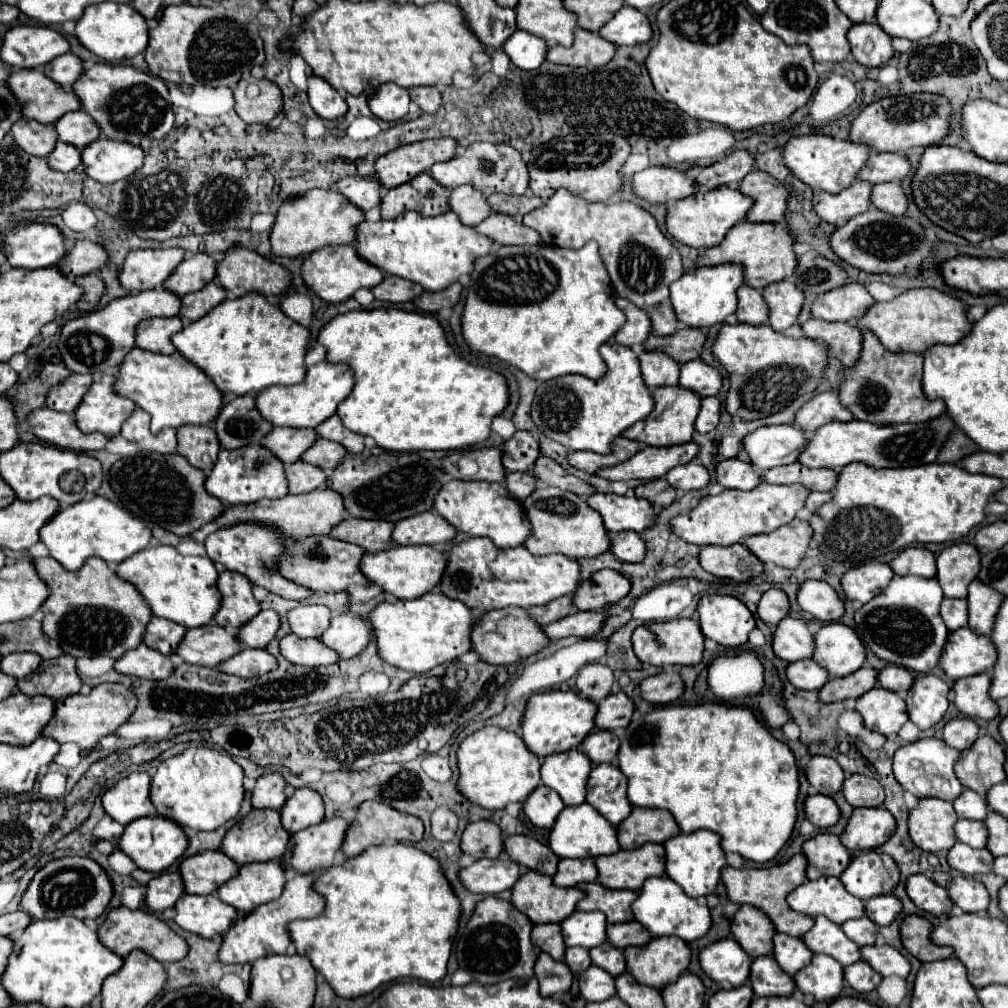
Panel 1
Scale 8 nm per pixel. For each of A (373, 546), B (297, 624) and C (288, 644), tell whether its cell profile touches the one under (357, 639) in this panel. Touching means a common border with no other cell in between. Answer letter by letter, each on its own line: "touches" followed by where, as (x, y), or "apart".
A: apart
B: touches (327, 626)
C: touches (330, 647)

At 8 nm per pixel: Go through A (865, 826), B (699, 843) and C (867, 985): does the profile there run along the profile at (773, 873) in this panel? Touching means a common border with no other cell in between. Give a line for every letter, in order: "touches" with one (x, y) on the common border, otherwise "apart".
A: apart
B: touches (720, 872)
C: apart

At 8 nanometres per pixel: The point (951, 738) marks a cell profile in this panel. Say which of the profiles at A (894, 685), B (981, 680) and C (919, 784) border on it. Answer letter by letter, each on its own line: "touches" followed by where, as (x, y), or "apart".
A: apart
B: touches (969, 718)
C: touches (949, 745)

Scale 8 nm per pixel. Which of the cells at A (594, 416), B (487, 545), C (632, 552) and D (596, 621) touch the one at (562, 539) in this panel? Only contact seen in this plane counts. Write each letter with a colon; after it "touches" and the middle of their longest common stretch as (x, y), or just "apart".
A: apart
B: touches (549, 554)
C: touches (610, 542)
D: apart

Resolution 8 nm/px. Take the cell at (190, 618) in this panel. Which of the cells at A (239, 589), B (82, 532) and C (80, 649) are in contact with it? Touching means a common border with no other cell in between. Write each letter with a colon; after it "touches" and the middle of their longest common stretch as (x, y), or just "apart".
A: touches (221, 598)
B: touches (131, 555)
C: touches (135, 587)

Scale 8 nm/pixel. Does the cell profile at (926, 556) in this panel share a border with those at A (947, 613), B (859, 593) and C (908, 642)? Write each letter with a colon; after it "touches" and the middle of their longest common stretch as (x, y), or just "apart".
A: apart
B: touches (891, 569)
C: touches (915, 575)

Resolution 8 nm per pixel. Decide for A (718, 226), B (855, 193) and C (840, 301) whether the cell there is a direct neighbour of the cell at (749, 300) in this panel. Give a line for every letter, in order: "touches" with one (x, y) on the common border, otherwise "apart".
A: apart
B: apart
C: apart

